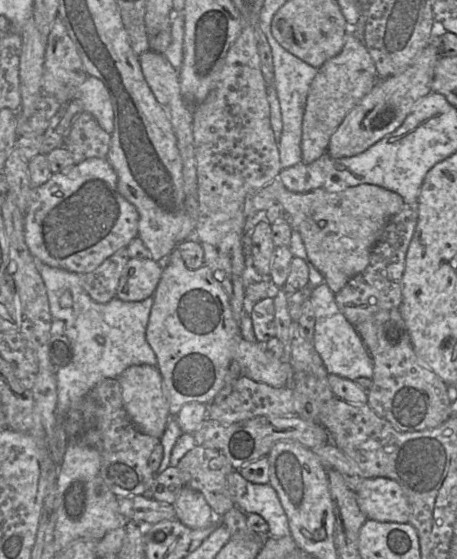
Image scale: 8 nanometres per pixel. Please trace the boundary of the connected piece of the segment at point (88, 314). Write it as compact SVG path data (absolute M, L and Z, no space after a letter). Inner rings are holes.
M36 259L35 265L46 287L52 318L63 321L65 335L72 349L72 359L68 364L60 370L54 369L57 379L56 418L65 429L71 408L77 405L97 384L106 379L119 378L126 369L134 365L157 366L155 353L146 341L146 328L154 298L150 296L139 302L128 302L115 297L107 303L97 303L84 290L79 274L51 267ZM65 292L69 292L72 297L72 305L69 308L63 308L60 305L60 297Z

